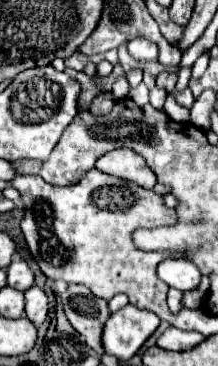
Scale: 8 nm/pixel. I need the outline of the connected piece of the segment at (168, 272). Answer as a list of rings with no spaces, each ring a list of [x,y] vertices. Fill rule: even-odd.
[[[164,259],[156,273],[164,283],[180,291],[190,291],[200,283],[198,267],[186,259]]]

